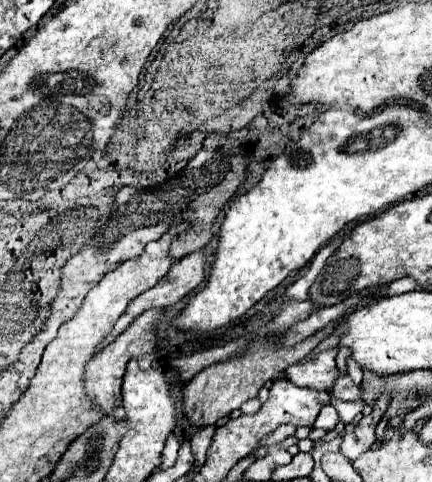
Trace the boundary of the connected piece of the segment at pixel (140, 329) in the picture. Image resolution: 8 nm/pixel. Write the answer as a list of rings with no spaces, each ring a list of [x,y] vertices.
[[[148,310],[144,314],[138,316],[138,320],[134,320],[112,344],[108,344],[102,352],[98,352],[88,364],[86,364],[86,372],[84,372],[84,388],[86,388],[86,396],[92,400],[92,404],[104,414],[104,416],[112,416],[116,420],[124,418],[124,406],[122,406],[122,376],[126,370],[126,364],[132,358],[138,358],[138,362],[144,366],[148,364],[148,368],[154,362],[154,348],[156,348],[156,320],[160,320],[160,316],[164,314],[164,310]]]

